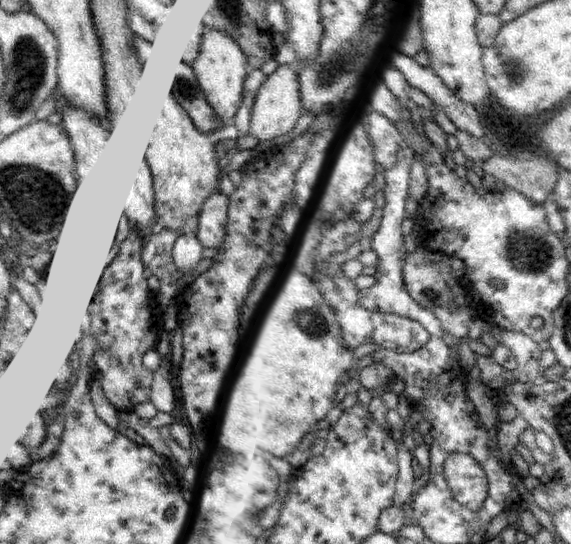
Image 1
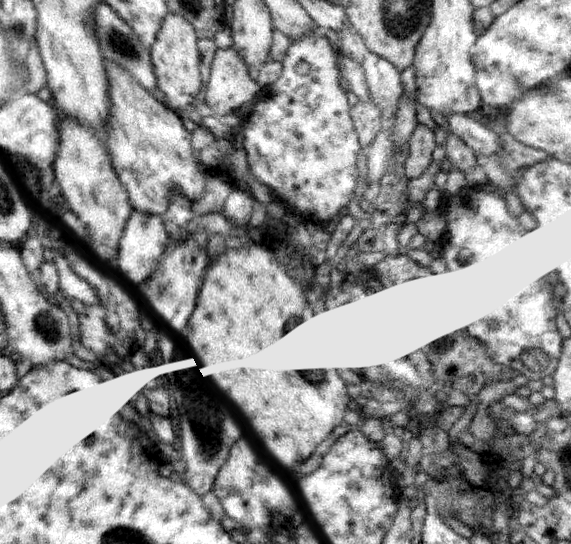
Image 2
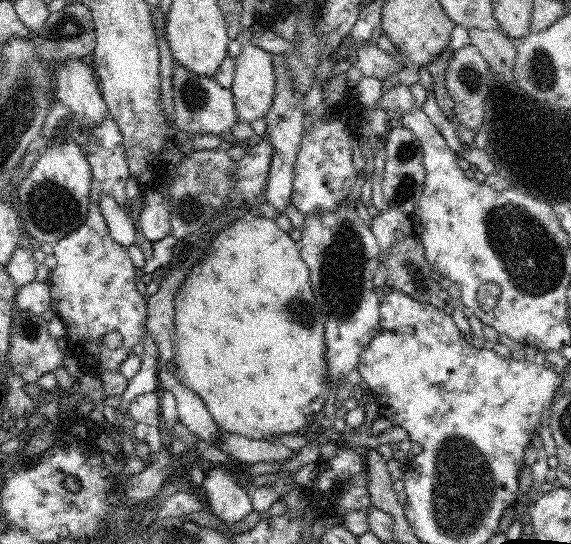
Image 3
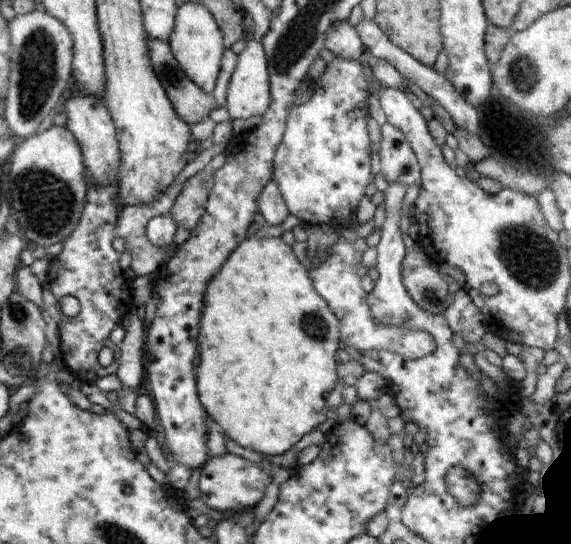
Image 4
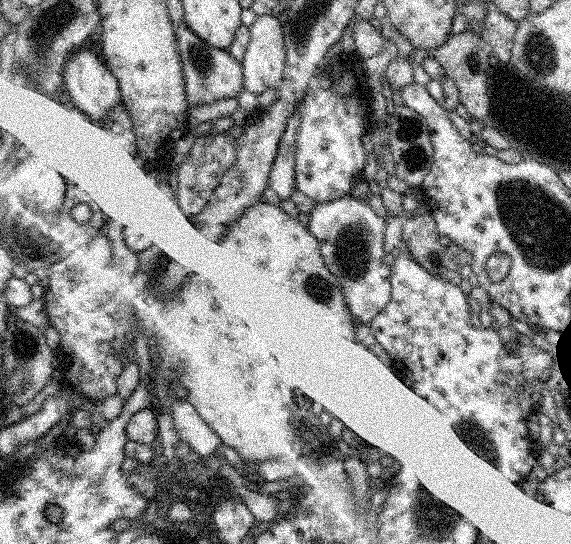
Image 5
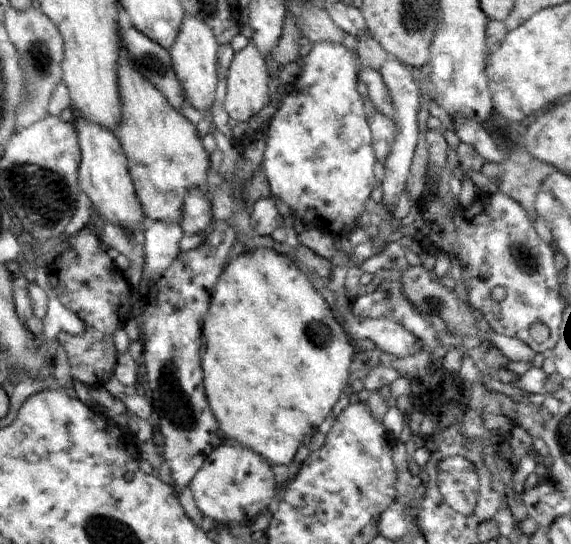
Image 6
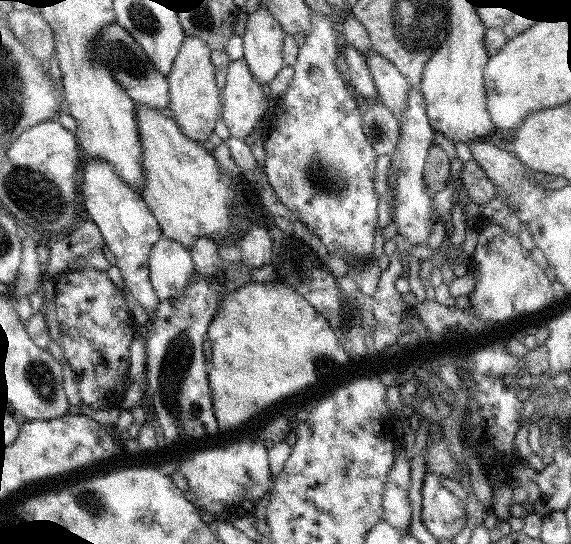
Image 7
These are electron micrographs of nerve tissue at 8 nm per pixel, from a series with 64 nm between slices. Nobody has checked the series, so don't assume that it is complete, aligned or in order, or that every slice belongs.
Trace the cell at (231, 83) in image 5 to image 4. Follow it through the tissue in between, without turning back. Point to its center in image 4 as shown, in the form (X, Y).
(194, 105)

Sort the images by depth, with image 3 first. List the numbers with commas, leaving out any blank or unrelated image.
3, 5, 4, 1, 6, 2, 7

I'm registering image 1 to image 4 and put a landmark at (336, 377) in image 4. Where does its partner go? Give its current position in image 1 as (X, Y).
(335, 372)

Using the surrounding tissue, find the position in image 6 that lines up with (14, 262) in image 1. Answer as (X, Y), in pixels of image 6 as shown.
(20, 261)

